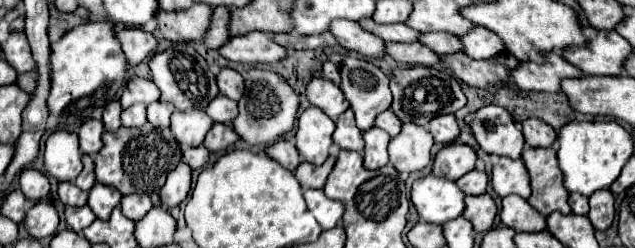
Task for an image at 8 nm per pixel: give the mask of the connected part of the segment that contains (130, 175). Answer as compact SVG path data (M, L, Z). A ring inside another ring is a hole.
M149 123L141 127L119 127L113 133L103 133L103 149L95 155L95 177L103 185L119 189L121 195L149 193L163 187L165 177L179 161L181 149L169 127L157 129Z

